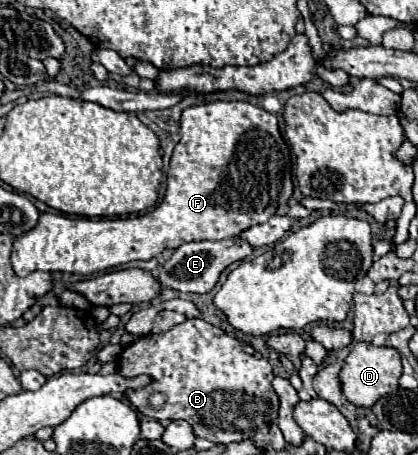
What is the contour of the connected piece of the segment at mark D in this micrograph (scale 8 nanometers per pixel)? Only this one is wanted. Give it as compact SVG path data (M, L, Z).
M357 343L351 353L347 355L341 371L339 371L339 383L343 395L355 405L355 407L373 407L383 395L389 395L393 389L397 389L401 377L401 355L393 347L375 347L371 343Z

